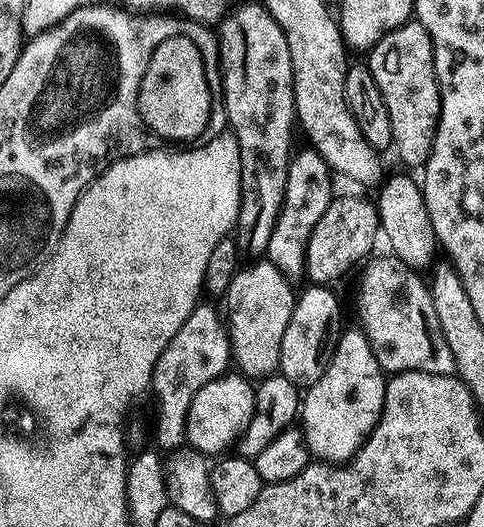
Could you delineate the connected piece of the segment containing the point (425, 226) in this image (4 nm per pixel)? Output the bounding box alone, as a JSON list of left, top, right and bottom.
[375,177,439,270]

